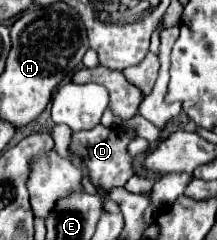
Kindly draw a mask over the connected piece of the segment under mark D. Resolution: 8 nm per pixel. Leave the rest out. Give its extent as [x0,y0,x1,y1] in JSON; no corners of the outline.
[70,124,136,192]

